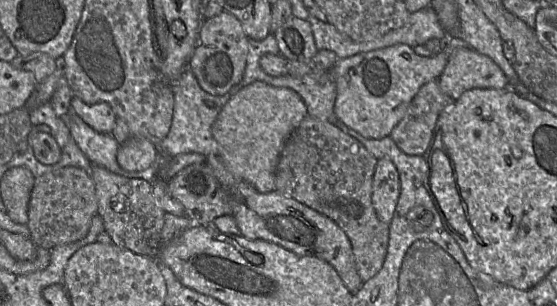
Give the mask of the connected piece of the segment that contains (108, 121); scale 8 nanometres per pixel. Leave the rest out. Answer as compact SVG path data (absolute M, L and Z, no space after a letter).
M74 96L71 100L71 108L73 112L95 131L111 134L117 116L108 103L86 104L80 98Z

